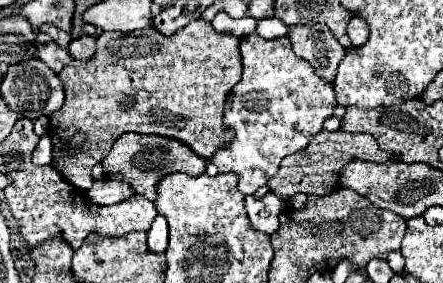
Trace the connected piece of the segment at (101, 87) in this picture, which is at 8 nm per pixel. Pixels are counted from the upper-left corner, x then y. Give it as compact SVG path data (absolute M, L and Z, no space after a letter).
M198 19L192 25L180 29L172 37L164 37L158 29L148 27L140 33L120 35L120 33L102 33L96 39L96 57L92 61L72 61L66 65L58 77L64 83L66 101L64 107L50 115L48 133L60 133L60 137L72 137L72 133L86 133L88 143L80 153L64 153L64 161L56 165L56 171L68 179L76 189L86 191L92 185L92 169L98 165L112 149L114 141L122 133L144 133L144 135L162 135L188 145L202 159L210 159L222 145L234 141L234 131L224 127L224 101L234 85L242 77L242 57L240 57L240 37L232 33L218 33L210 23Z

